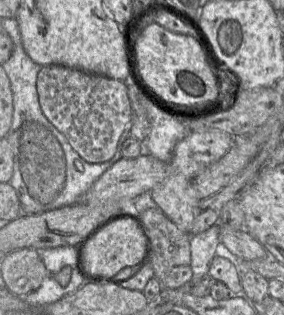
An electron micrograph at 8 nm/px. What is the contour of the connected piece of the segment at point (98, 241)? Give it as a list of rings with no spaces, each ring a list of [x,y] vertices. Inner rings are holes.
[[[132,219],[112,221],[99,228],[77,249],[78,272],[85,276],[113,277],[125,267],[141,264],[147,260],[148,239],[137,222]]]

